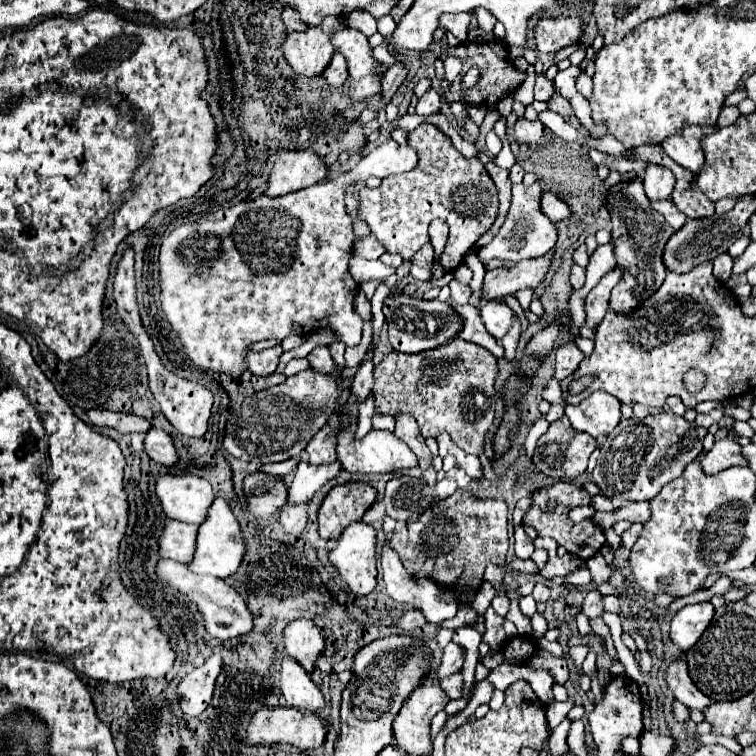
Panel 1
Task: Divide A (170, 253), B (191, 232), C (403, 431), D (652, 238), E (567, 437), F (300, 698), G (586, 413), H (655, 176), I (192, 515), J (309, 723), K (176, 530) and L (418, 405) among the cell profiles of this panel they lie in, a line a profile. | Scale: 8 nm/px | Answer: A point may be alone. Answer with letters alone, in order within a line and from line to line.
A B
C
D
E
F
G
H
I
J
K
L

